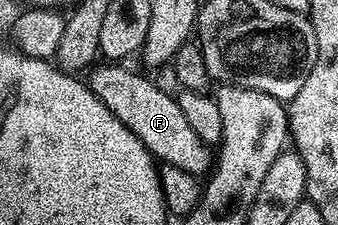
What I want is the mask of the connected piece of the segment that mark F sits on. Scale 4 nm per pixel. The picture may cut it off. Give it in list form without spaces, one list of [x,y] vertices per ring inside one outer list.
[[[105,61],[90,67],[87,82],[95,97],[99,97],[99,101],[103,101],[103,105],[107,105],[107,109],[111,109],[111,113],[115,113],[115,117],[119,117],[119,121],[123,121],[123,125],[127,125],[127,129],[131,129],[131,133],[143,141],[154,160],[166,167],[183,169],[198,177],[204,176],[211,167],[210,148],[201,140],[199,133],[187,125],[187,117],[183,117],[183,109],[179,109],[176,98],[163,93],[163,89],[159,89],[150,76],[148,79],[125,67],[128,66],[117,61]]]

